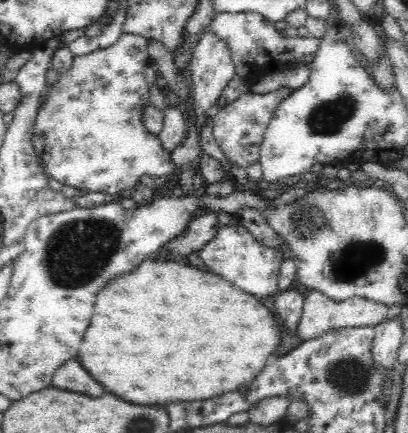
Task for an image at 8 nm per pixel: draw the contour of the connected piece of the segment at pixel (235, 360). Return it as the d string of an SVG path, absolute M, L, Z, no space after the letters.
M151 257L132 272L112 278L98 292L92 324L84 332L78 358L105 392L132 404L192 402L244 388L262 372L280 344L280 330L272 312L234 283L200 270L192 264Z

